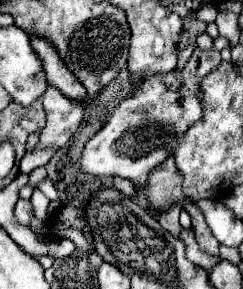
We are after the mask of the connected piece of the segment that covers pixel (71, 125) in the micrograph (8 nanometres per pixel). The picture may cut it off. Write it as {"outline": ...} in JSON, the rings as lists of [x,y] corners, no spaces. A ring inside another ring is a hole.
{"outline":[[[47,86],[49,90],[43,94],[43,110],[47,114],[47,124],[41,132],[41,138],[39,138],[39,144],[37,146],[57,146],[61,148],[71,136],[73,132],[79,128],[81,120],[83,120],[83,110],[85,110],[85,100],[71,100],[67,96],[63,96],[55,86]]]}

